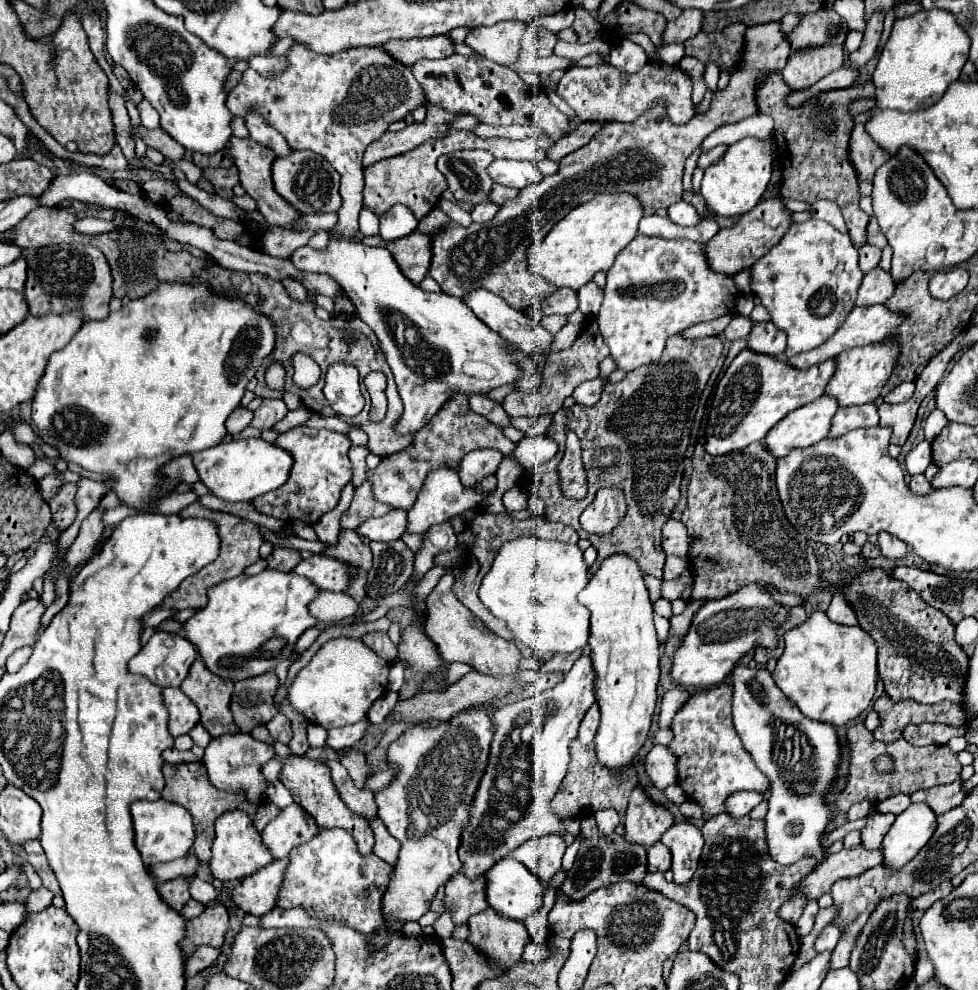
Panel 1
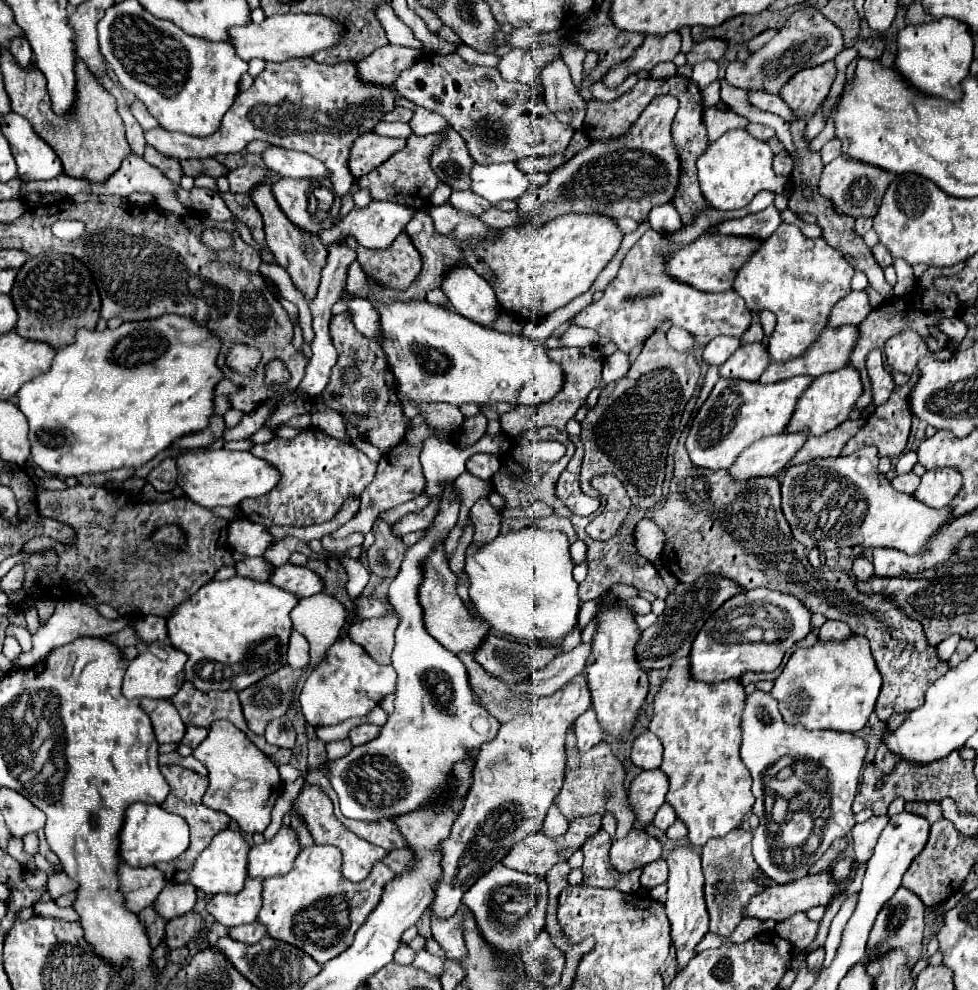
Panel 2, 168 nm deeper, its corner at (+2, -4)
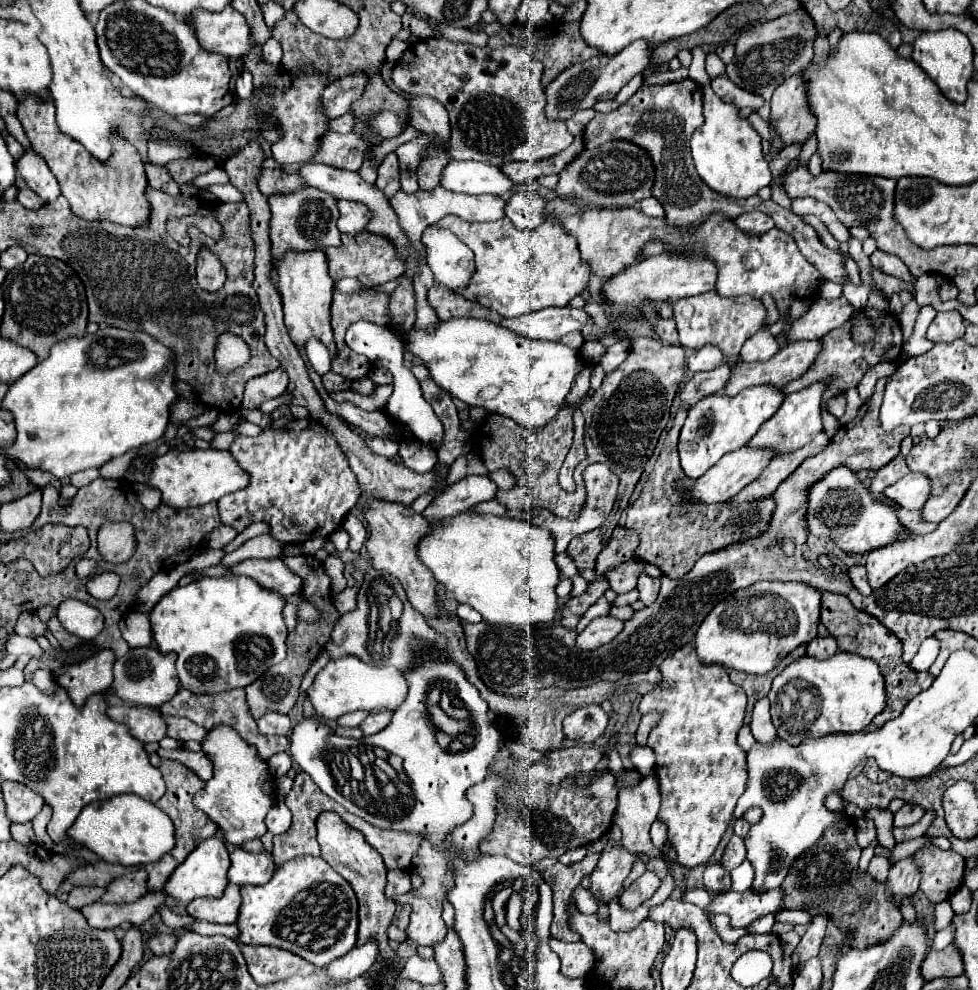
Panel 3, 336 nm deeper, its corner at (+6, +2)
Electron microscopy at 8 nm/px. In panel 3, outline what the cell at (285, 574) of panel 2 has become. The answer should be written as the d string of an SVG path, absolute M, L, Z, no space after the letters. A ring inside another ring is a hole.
M281 558L273 560L243 560L239 564L233 564L229 568L231 574L235 576L247 576L253 578L257 584L263 588L269 588L271 592L281 594L283 598L289 598L293 594L301 592L301 578L293 574Z

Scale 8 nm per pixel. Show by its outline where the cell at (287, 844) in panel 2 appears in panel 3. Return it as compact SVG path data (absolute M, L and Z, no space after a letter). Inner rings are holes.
M235 848L231 852L231 868L227 874L229 884L235 886L245 886L245 884L265 884L271 874L275 872L275 864L273 864L273 856L267 852L261 854L251 854L243 848Z

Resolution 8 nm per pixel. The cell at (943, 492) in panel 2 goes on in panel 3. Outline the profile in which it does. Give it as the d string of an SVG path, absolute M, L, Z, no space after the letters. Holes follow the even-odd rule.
M909 472L903 476L903 480L883 490L883 494L905 510L921 510L929 498L929 490L931 490L931 482L923 474Z

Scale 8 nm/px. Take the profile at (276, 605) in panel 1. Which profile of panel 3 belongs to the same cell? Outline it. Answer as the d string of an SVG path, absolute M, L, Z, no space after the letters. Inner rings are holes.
M225 574L221 578L199 578L199 580L193 580L191 584L187 586L177 586L173 588L171 592L167 592L159 602L157 606L153 608L153 612L149 614L149 620L151 620L151 632L153 632L153 640L159 648L161 654L169 654L169 652L175 652L177 654L177 676L179 676L179 684L195 694L215 694L215 692L223 692L223 690L233 690L233 688L245 688L247 684L227 684L227 682L255 682L269 666L281 662L285 656L287 656L287 646L285 646L285 638L287 638L287 626L285 626L285 620L283 620L283 610L285 606L285 600L271 592L271 590L265 590L261 588L255 580L251 578L243 578L243 576L233 576L233 574Z

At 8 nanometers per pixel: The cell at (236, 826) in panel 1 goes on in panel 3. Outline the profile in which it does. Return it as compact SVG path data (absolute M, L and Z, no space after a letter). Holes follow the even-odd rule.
M219 836L207 838L175 868L175 874L171 874L163 890L167 896L175 898L181 904L189 904L195 898L219 898L223 896L223 890L227 886L229 866L231 866L231 860L229 860L229 852L223 838Z

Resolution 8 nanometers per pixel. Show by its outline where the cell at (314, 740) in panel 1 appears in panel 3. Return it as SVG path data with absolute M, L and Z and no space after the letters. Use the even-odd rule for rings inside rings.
M359 710L359 712L349 712L349 714L343 714L337 722L339 726L359 726L363 722L363 718L367 718L369 712L365 710Z

